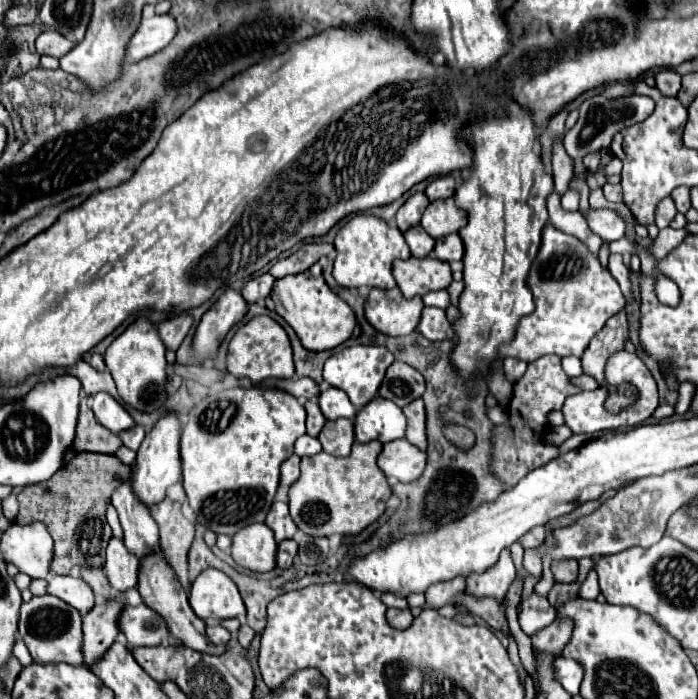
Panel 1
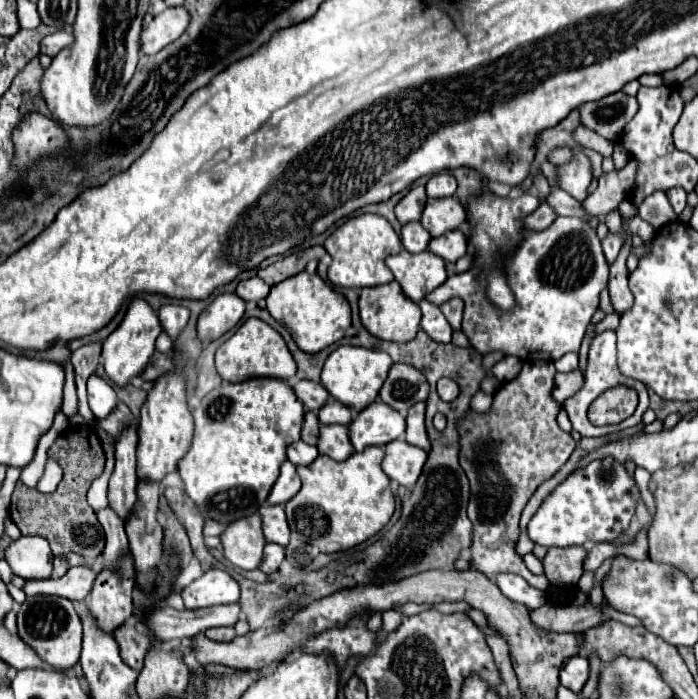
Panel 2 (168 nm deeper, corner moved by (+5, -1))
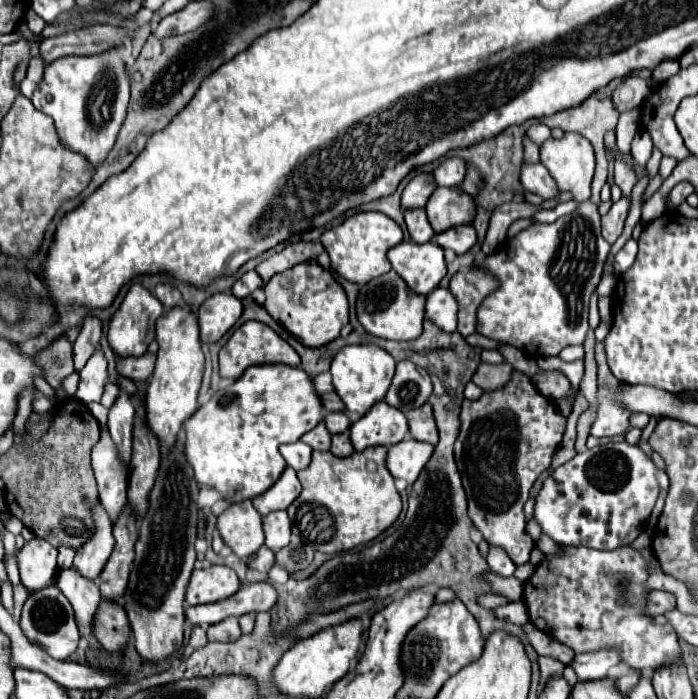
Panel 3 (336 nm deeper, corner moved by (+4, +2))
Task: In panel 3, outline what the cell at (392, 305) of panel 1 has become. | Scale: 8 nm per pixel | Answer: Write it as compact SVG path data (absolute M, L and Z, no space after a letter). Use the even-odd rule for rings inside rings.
M393 270L367 282L359 290L357 298L357 318L361 326L379 338L387 340L413 340L423 330L423 314L425 314L425 296L415 294L407 288L407 284Z

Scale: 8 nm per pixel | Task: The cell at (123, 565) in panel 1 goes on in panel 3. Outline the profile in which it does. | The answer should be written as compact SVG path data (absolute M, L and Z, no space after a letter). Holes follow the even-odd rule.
M97 402L89 404L87 408L101 426L101 440L95 444L91 454L93 472L99 486L99 500L109 514L111 524L115 524L127 504L127 470L117 464L117 448L107 432L107 410Z

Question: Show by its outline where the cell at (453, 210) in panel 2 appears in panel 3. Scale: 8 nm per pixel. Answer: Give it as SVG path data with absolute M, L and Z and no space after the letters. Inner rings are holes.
M437 188L427 202L427 218L435 232L471 224L475 218L473 198L457 188Z

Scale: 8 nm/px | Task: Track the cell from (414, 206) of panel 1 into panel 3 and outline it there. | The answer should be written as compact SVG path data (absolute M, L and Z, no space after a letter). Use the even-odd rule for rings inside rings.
M419 174L415 176L403 190L401 196L401 208L403 210L411 210L411 208L425 208L429 196L433 194L433 190L437 188L437 184L433 184L433 176L431 174Z

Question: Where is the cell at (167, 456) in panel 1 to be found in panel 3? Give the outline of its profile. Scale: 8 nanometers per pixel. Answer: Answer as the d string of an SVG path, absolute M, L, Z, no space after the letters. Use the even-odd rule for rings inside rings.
M185 304L181 308L171 308L157 320L157 342L157 364L145 390L145 422L151 434L157 438L161 452L167 454L177 444L177 436L185 420L197 410L197 392L205 366L197 316Z

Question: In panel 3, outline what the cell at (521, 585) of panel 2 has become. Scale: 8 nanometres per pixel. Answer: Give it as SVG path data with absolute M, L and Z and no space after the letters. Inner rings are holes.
M489 548L489 554L487 554L487 564L489 564L489 570L499 574L499 576L513 576L515 574L515 564L509 560L509 556L505 556L505 552L501 552L499 548Z

